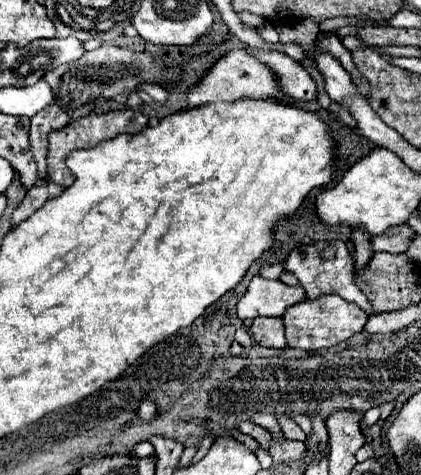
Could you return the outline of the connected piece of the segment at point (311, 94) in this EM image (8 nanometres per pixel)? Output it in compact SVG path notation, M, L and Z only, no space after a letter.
M253 52L253 54L259 56L259 60L263 60L263 64L267 64L277 74L277 80L285 96L305 102L317 100L317 84L301 64L297 64L289 56L279 56L279 52Z

